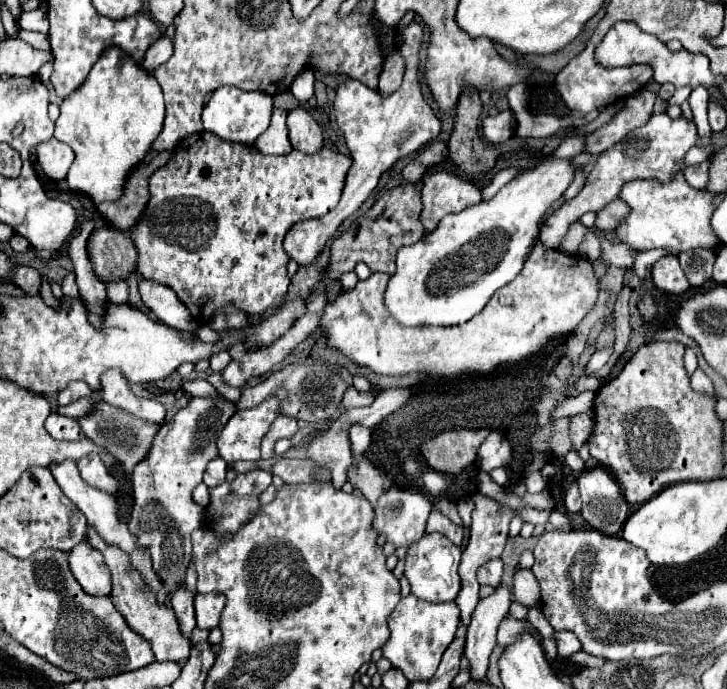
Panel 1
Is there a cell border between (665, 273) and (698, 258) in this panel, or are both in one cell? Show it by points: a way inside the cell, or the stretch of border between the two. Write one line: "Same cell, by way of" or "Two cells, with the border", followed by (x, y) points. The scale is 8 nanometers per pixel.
Two cells, with the border (678, 256), (679, 263), (681, 264), (681, 267), (683, 268), (683, 271), (685, 272), (685, 275), (687, 276), (687, 279), (689, 280), (691, 287)

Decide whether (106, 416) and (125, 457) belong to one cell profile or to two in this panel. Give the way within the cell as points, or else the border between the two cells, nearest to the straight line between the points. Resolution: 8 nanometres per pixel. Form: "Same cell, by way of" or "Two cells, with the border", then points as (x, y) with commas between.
Same cell, by way of (111, 436)

